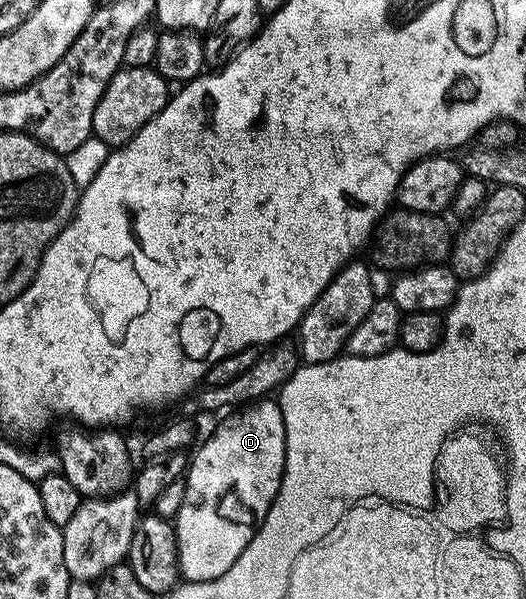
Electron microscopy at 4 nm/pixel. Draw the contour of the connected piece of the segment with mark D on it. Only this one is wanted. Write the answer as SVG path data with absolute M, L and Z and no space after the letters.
M276 398L259 399L242 406L236 413L226 415L229 416L206 437L205 444L192 452L187 474L184 476L183 505L179 505L175 526L180 578L190 583L211 581L227 573L227 569L235 565L239 553L247 549L251 537L257 532L257 526L267 513L271 501L275 501L275 493L279 493L279 485L285 472L283 413Z

